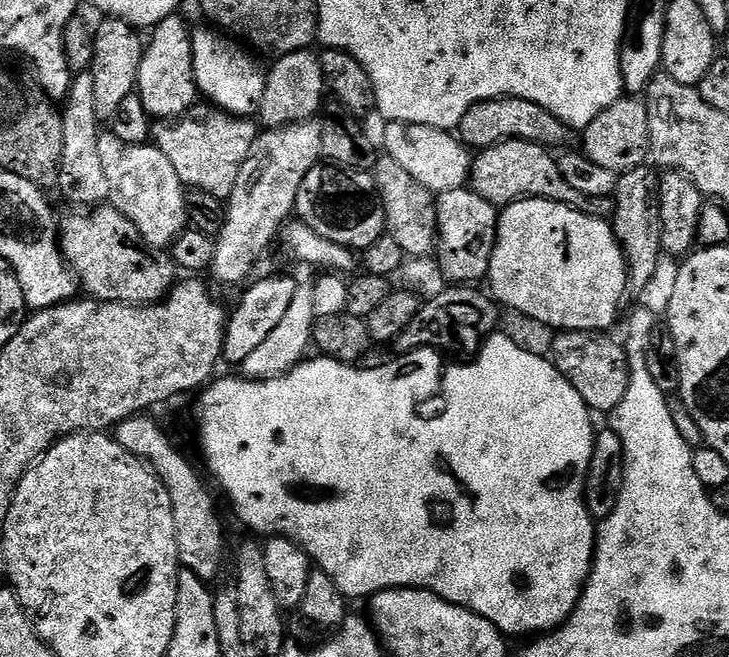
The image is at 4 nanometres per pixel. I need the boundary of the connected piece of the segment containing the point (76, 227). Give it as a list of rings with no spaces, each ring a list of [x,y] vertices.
[[[96,206],[85,216],[63,217],[59,225],[60,251],[68,267],[76,273],[79,287],[84,288],[89,297],[97,300],[113,300],[115,304],[158,304],[172,291],[178,280],[178,269],[171,255],[163,248],[150,246],[146,238],[123,214],[114,206]]]

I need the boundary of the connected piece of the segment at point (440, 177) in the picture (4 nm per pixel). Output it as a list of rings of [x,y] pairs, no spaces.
[[[397,120],[383,126],[385,127],[383,151],[390,158],[394,158],[394,162],[398,162],[398,166],[402,166],[402,170],[406,170],[410,178],[414,178],[414,182],[422,182],[426,190],[439,194],[446,190],[458,190],[469,183],[473,157],[466,145],[451,131]]]

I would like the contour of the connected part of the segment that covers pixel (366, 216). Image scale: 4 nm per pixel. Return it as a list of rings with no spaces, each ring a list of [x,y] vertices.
[[[336,166],[324,167],[328,168],[309,167],[306,178],[302,178],[302,186],[298,186],[295,215],[299,223],[310,226],[310,230],[322,234],[322,238],[330,242],[338,242],[338,246],[346,246],[353,250],[369,248],[386,232],[384,208],[380,205],[380,195],[376,193],[375,175],[368,170],[348,171]]]

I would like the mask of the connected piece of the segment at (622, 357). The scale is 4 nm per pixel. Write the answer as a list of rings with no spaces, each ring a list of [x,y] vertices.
[[[557,331],[552,340],[550,359],[557,370],[582,394],[593,413],[611,414],[626,398],[628,385],[628,354],[623,343],[611,340],[611,335],[602,332]]]

